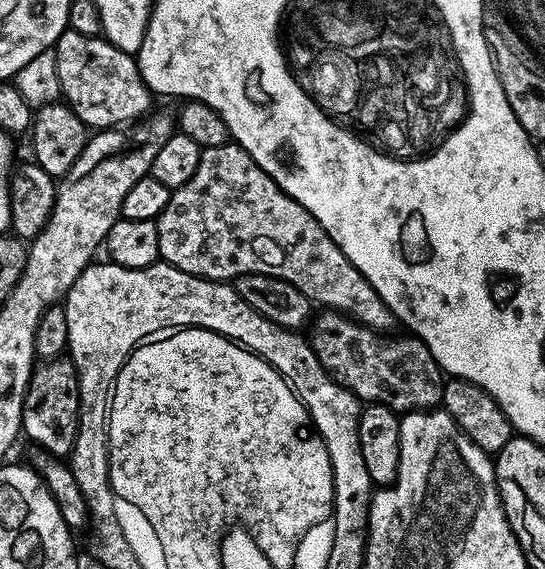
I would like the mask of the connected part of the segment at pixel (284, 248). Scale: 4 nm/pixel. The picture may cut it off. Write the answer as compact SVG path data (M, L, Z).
M228 143L221 147L204 148L197 171L193 171L193 179L171 191L169 203L165 211L161 211L155 226L160 258L189 275L224 283L234 282L236 277L250 273L273 275L293 283L314 304L344 312L372 329L389 331L396 326L389 306L337 247L318 219L281 191L281 187L277 187L277 183L273 183L273 179L269 179L269 175L261 171L261 167L257 167L257 163L253 163L251 156L239 145Z

